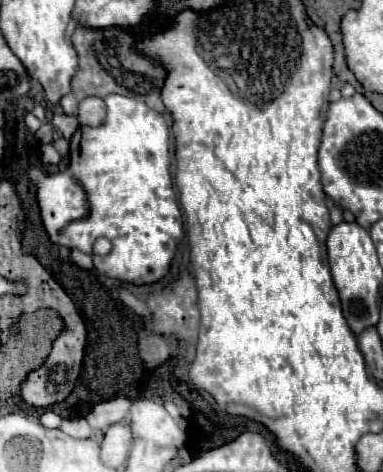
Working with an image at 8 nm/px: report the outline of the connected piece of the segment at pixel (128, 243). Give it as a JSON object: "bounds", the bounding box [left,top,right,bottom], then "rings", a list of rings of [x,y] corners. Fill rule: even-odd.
{"bounds":[55,95,183,285],"rings":[[[107,95],[107,117],[99,127],[81,125],[71,137],[71,173],[83,185],[89,199],[89,215],[63,227],[55,241],[69,249],[79,249],[93,257],[95,269],[105,277],[117,279],[121,283],[151,285],[161,281],[171,267],[177,251],[177,243],[183,237],[183,217],[173,191],[173,181],[169,173],[169,125],[163,115],[125,95]],[[99,237],[111,241],[109,255],[93,255],[93,243]]]}

